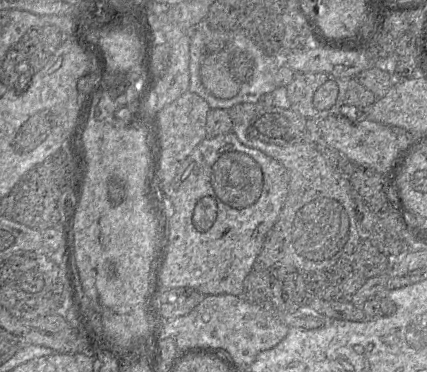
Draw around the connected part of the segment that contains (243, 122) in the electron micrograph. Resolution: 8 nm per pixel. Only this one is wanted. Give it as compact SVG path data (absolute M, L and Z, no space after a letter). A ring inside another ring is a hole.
M244 103L229 109L232 121L232 132L244 145L260 150L280 162L289 174L288 195L278 220L268 234L263 248L258 255L253 268L245 280L243 297L253 304L269 306L271 284L274 271L280 267L296 267L306 272L324 272L343 257L350 257L356 251L362 240L354 209L354 190L349 179L342 176L310 143L297 143L289 146L266 144L248 135L248 128L257 115L257 106Z

